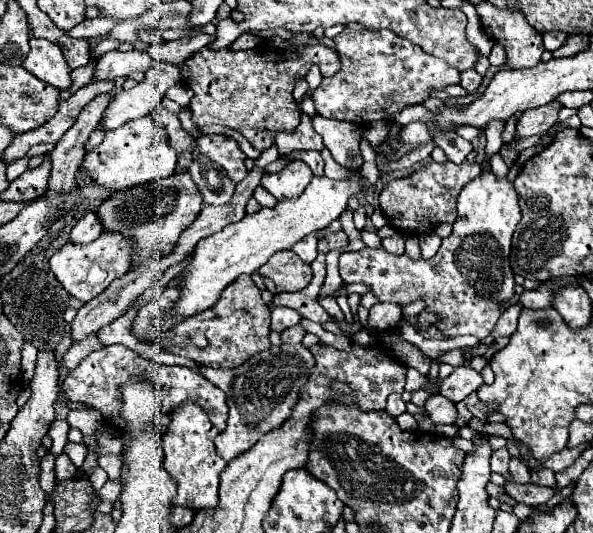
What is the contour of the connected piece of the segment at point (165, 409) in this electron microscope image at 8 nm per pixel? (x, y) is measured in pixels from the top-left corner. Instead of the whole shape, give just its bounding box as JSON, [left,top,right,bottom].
[63,345,227,453]

